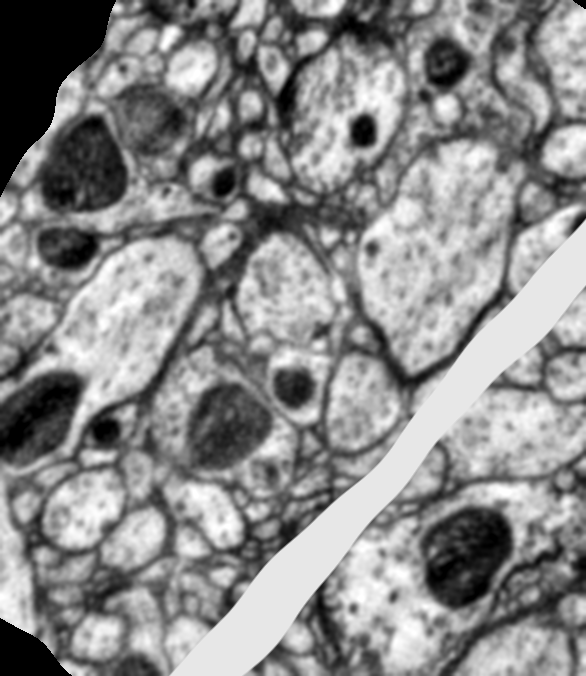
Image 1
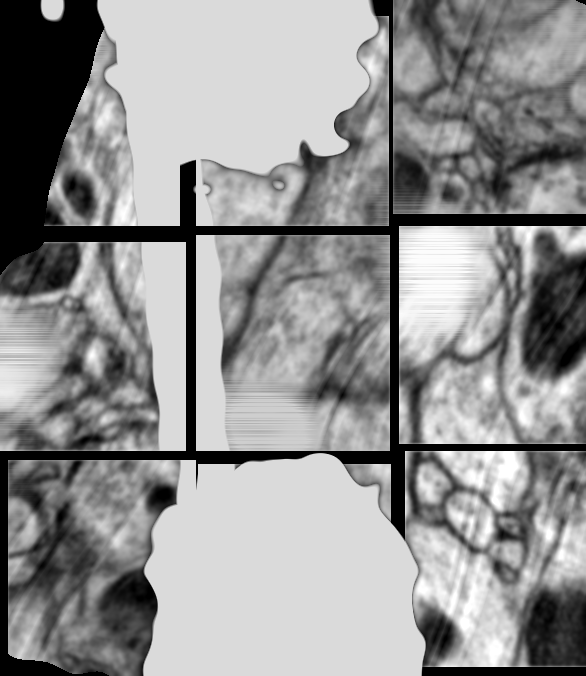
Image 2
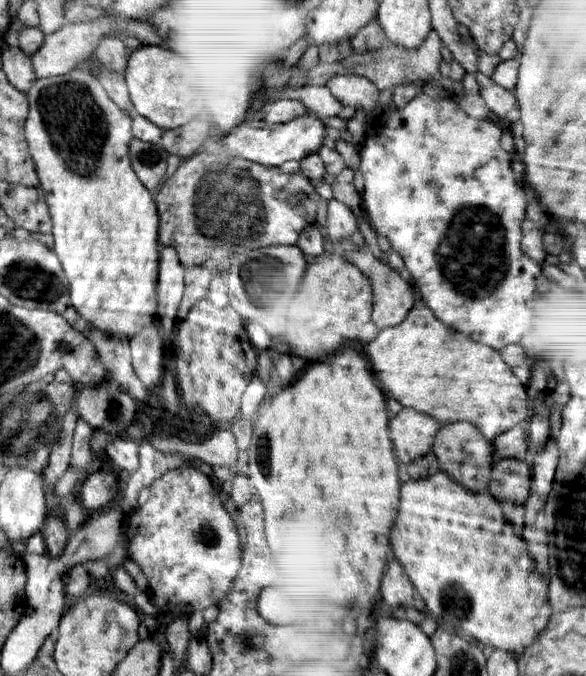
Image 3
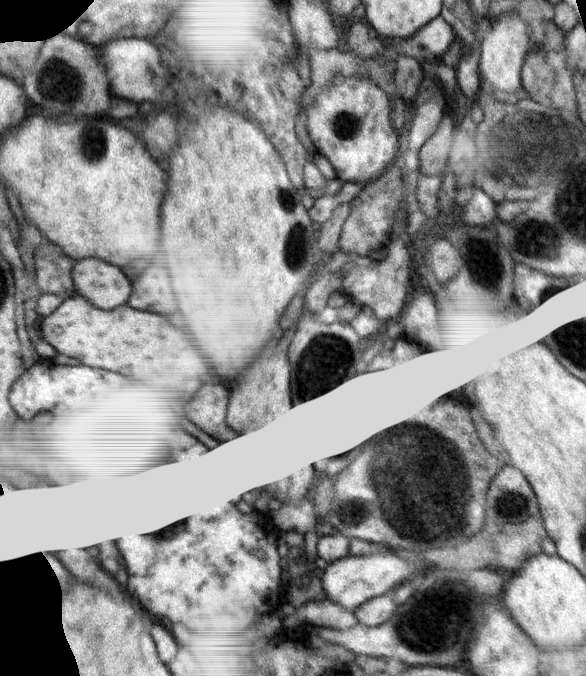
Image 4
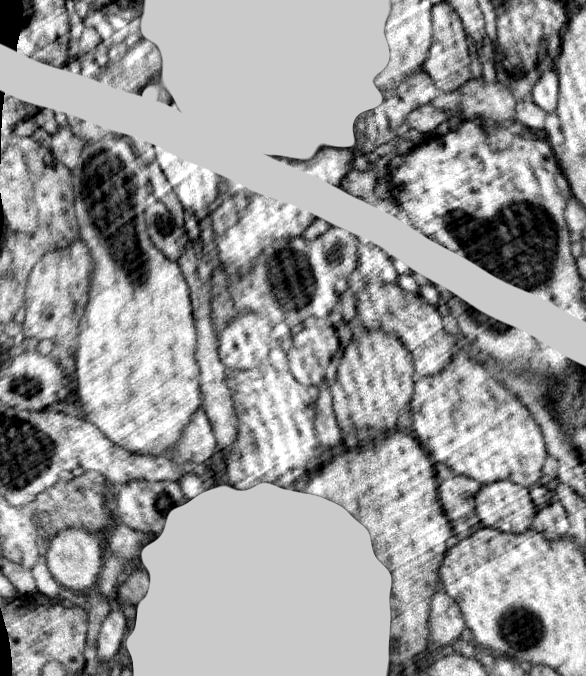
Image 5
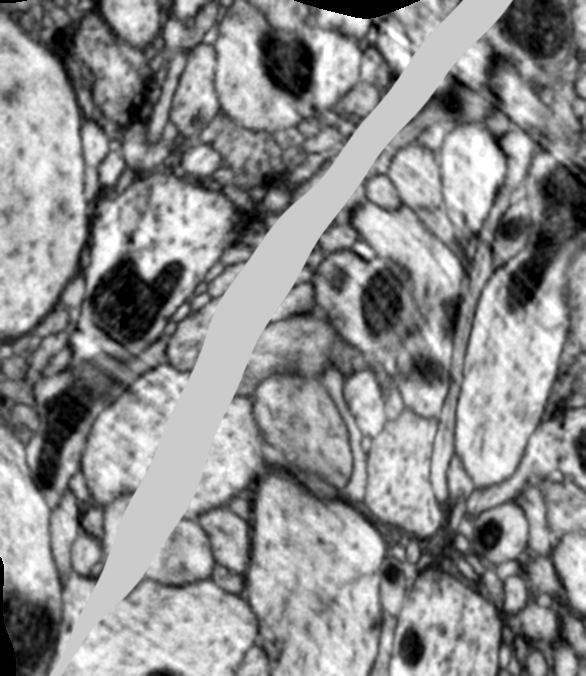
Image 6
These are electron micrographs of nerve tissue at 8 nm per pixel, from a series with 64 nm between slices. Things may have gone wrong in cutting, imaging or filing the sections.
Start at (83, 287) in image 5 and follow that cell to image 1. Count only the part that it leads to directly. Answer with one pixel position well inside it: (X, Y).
(25, 320)

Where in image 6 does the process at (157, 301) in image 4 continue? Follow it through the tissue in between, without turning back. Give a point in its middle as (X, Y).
(225, 530)

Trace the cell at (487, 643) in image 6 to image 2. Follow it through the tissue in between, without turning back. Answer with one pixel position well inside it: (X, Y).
(128, 489)

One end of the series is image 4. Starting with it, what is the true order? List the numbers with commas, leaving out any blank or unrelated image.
4, 3, 1, 2, 5, 6

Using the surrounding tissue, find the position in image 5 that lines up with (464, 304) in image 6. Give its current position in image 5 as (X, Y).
(204, 290)

